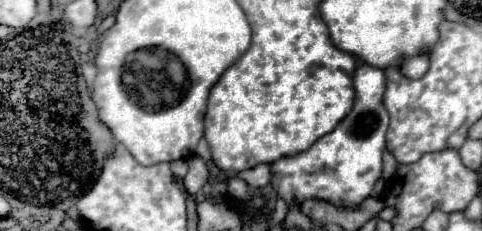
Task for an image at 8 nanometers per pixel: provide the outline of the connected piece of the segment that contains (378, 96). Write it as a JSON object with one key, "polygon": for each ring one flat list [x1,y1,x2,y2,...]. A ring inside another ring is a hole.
{"polygon":[[361,64,353,74,353,90,353,110,331,134,319,138,309,150,271,164,271,184,287,206,313,198,331,202,337,208,357,208,365,198,369,198,375,182,381,178,381,156,385,152,385,132,389,126,389,114,381,102,385,92,385,72]]}

